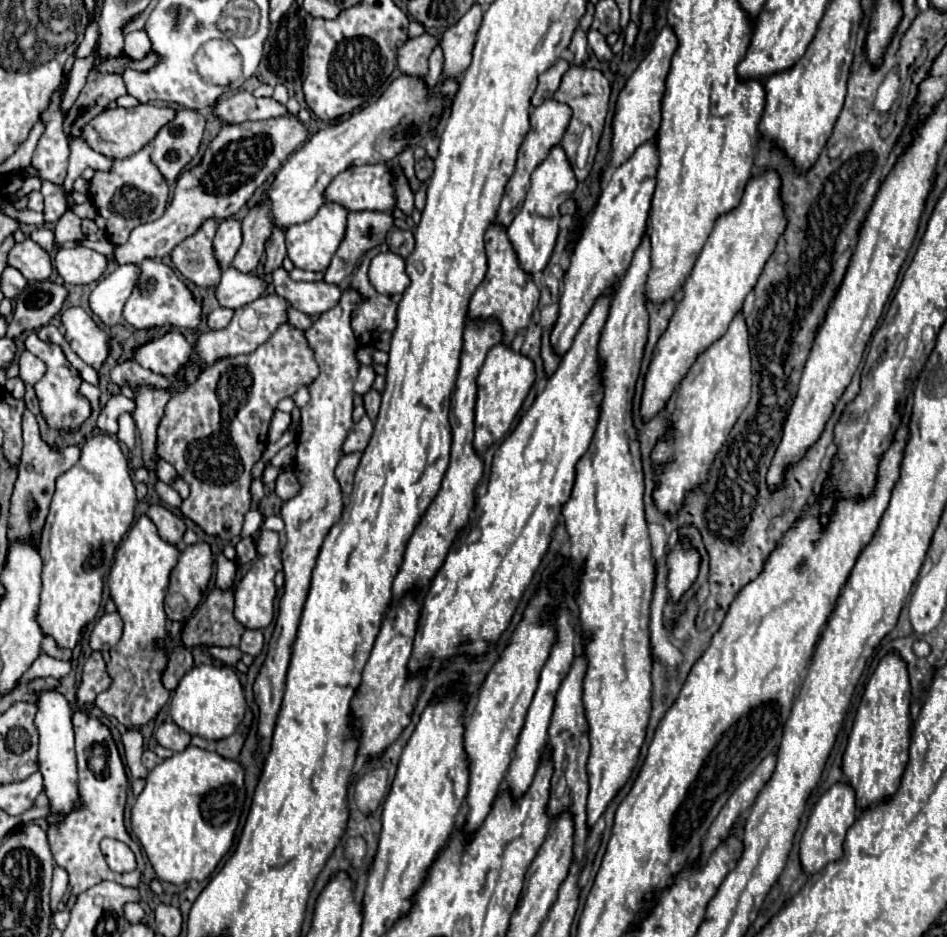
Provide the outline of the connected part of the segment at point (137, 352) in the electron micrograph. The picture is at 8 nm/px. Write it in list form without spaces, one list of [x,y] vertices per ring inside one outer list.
[[[170,330],[164,336],[134,348],[134,360],[156,374],[172,376],[190,360],[192,352],[186,338],[178,330]]]

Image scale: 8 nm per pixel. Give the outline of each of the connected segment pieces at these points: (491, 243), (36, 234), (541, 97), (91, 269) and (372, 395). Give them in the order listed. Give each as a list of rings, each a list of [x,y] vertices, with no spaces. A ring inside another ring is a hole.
[[[492,224],[486,232],[486,256],[488,256],[488,272],[482,284],[476,288],[474,298],[470,298],[468,320],[498,320],[502,328],[502,344],[510,346],[520,330],[524,330],[530,322],[534,308],[538,306],[540,292],[530,274],[522,272],[514,248],[506,236],[506,230],[498,224]]]
[[[36,228],[32,234],[30,234],[30,238],[40,246],[40,248],[44,248],[46,252],[54,252],[54,246],[56,246],[56,242],[54,242],[54,232],[50,230],[50,228]]]
[[[558,60],[550,70],[546,70],[538,78],[538,88],[536,88],[536,94],[532,98],[532,106],[540,106],[544,100],[554,96],[554,92],[560,86],[560,80],[562,80],[562,76],[566,74],[568,68],[570,68],[570,64],[566,60]]]
[[[74,246],[58,250],[54,266],[64,284],[90,284],[104,274],[108,260],[86,246]]]
[[[370,388],[370,390],[364,394],[364,408],[366,408],[368,418],[374,422],[376,416],[378,416],[378,408],[380,408],[380,392],[376,392],[374,388]]]

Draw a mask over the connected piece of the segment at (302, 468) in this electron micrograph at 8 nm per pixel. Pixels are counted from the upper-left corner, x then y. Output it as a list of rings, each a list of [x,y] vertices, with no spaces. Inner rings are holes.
[[[346,288],[334,308],[324,312],[304,336],[308,346],[314,350],[314,358],[320,366],[318,378],[308,386],[310,402],[302,408],[300,432],[296,438],[296,458],[294,458],[294,474],[300,482],[300,492],[286,500],[280,508],[280,516],[284,520],[286,544],[282,548],[282,570],[284,570],[284,596],[280,598],[280,614],[274,622],[274,632],[268,644],[266,660],[258,670],[254,680],[254,698],[260,708],[258,718],[258,750],[256,754],[266,756],[272,742],[272,732],[276,724],[276,716],[282,704],[286,668],[290,662],[290,648],[296,638],[296,628],[300,622],[300,614],[308,596],[310,576],[314,568],[314,560],[318,556],[318,548],[326,532],[340,520],[342,516],[342,492],[338,480],[334,476],[334,468],[342,456],[342,440],[346,440],[346,432],[352,428],[352,398],[354,398],[354,380],[358,376],[360,362],[356,360],[356,336],[352,330],[352,314],[356,306],[362,302],[362,294],[356,288]]]

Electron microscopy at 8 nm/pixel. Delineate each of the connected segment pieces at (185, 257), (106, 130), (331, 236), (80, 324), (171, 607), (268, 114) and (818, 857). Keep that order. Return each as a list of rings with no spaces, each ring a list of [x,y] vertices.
[[[208,218],[196,234],[188,236],[172,250],[172,264],[186,280],[194,282],[196,286],[214,288],[214,284],[218,284],[218,276],[222,270],[218,268],[218,262],[212,254],[216,228],[216,220]]]
[[[138,104],[134,108],[112,108],[112,110],[104,110],[102,114],[98,114],[96,118],[92,118],[84,128],[82,128],[82,140],[98,154],[106,156],[106,158],[128,158],[134,152],[138,152],[140,148],[144,148],[148,142],[154,140],[154,136],[158,134],[158,130],[168,124],[174,118],[174,110],[170,108],[160,108],[154,104]]]
[[[324,204],[316,212],[316,216],[304,224],[294,224],[290,226],[284,236],[286,236],[286,248],[288,248],[288,258],[296,268],[302,270],[312,270],[312,272],[324,272],[330,266],[330,260],[334,252],[338,250],[338,244],[344,238],[346,230],[346,210],[338,208],[338,204]]]
[[[72,306],[60,312],[60,322],[64,328],[64,338],[68,340],[70,348],[94,370],[102,366],[106,360],[110,346],[108,334],[94,322],[90,312]]]
[[[208,544],[188,546],[170,574],[170,590],[166,596],[166,616],[184,622],[208,588],[212,576],[212,552]]]
[[[238,90],[236,94],[232,94],[230,98],[218,98],[212,106],[212,114],[224,124],[224,126],[234,126],[234,124],[242,124],[248,120],[268,120],[274,116],[284,116],[288,114],[284,104],[278,104],[274,98],[254,98],[252,92],[248,90]]]
[[[836,782],[830,790],[826,790],[820,796],[816,806],[812,808],[812,814],[808,818],[806,830],[800,840],[800,860],[808,874],[818,872],[818,868],[824,868],[830,860],[838,860],[838,856],[842,856],[842,844],[844,844],[846,832],[848,832],[850,824],[854,824],[854,820],[856,820],[854,788],[846,782]]]

